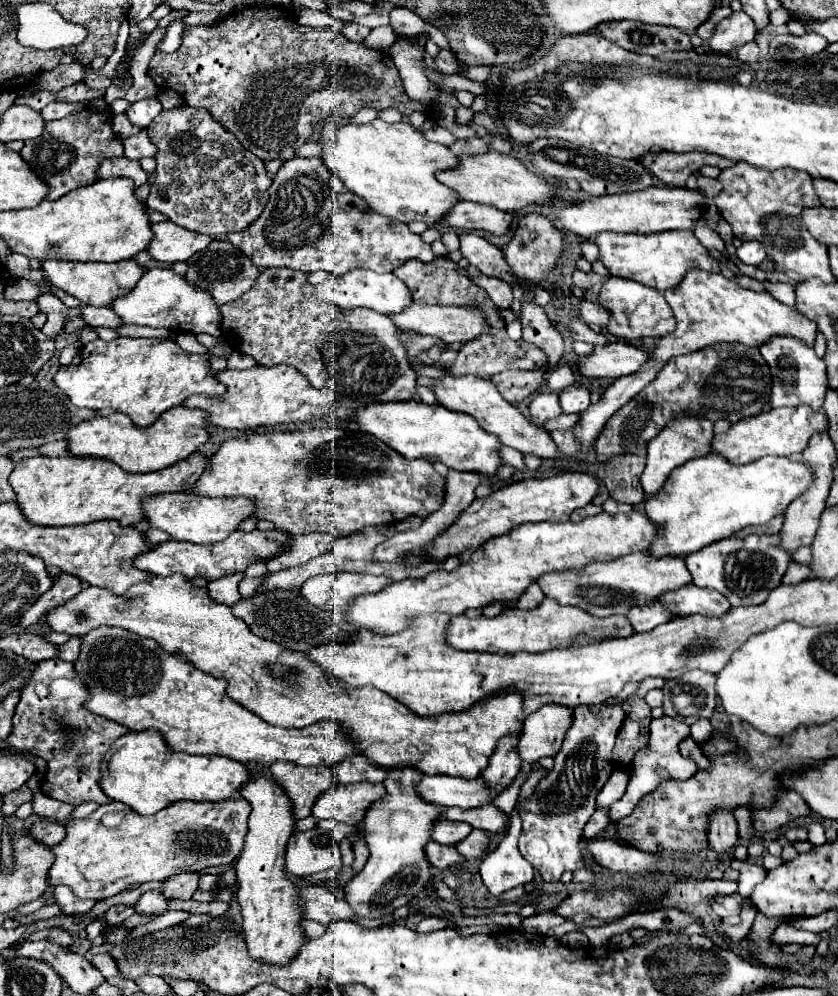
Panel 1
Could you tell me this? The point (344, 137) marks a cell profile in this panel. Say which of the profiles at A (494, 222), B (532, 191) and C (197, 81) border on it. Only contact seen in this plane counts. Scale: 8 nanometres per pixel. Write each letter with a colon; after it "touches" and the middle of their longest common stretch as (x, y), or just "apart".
A: touches (448, 210)
B: touches (445, 184)
C: touches (333, 118)

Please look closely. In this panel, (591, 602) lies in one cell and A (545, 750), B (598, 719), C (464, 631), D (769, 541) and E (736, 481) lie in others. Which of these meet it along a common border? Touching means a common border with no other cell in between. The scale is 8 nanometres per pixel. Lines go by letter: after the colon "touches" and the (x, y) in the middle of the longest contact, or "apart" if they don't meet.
A: apart
B: apart
C: touches (581, 608)
D: touches (687, 568)
E: touches (664, 555)

